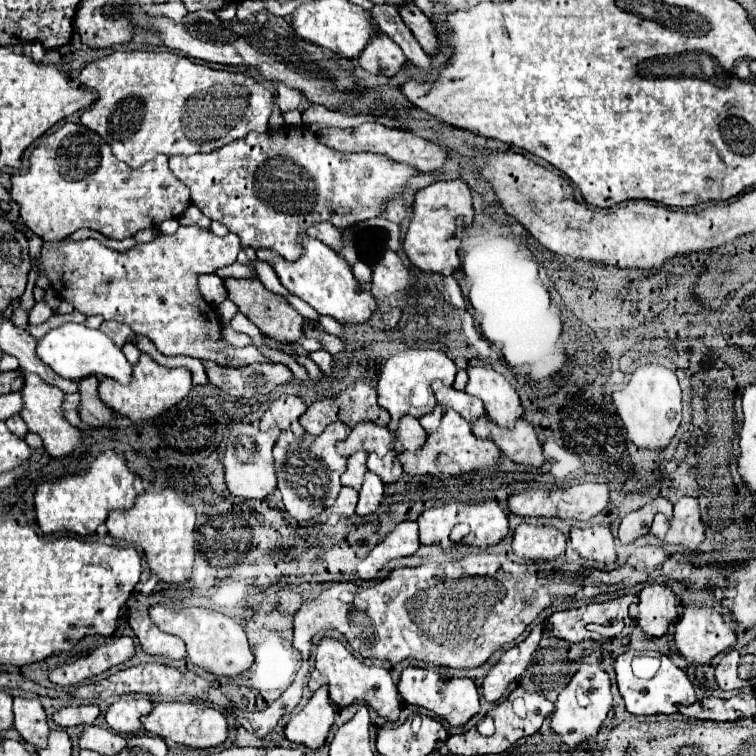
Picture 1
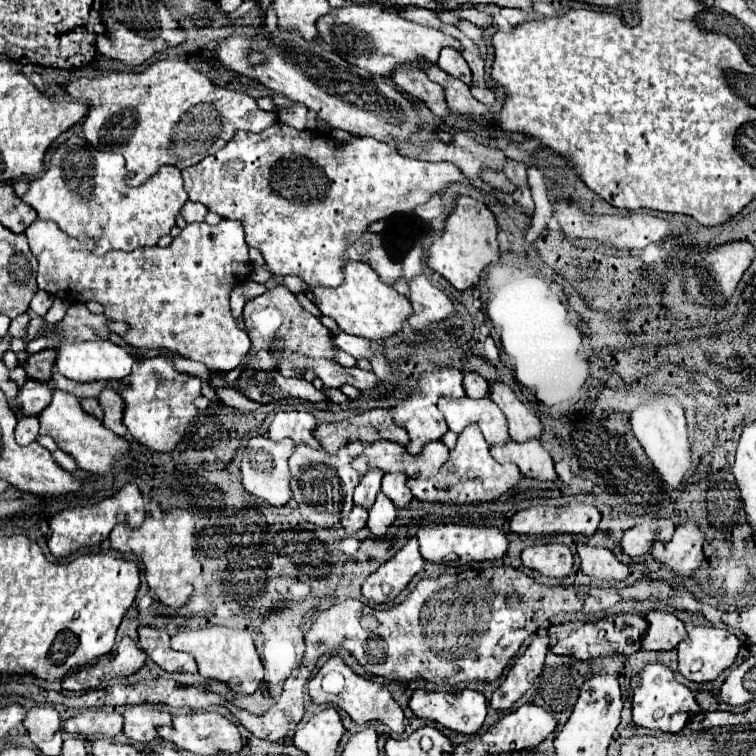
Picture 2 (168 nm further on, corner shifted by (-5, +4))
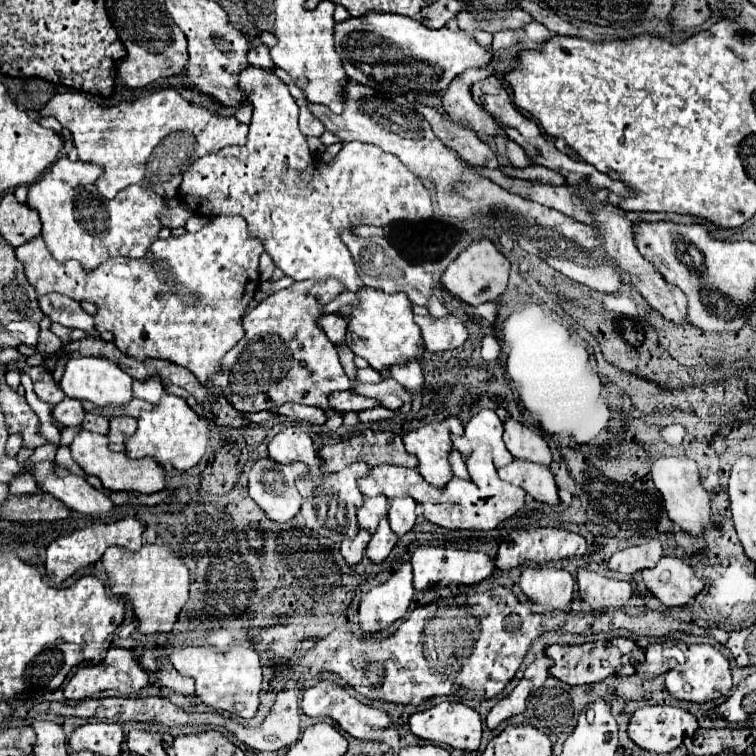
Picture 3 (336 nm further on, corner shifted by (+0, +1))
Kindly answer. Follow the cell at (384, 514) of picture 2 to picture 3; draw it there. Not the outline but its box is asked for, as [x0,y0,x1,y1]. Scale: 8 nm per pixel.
[366,519,396,563]

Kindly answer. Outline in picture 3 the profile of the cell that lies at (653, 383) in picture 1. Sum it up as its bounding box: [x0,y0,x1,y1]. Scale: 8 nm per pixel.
[650,455,710,535]

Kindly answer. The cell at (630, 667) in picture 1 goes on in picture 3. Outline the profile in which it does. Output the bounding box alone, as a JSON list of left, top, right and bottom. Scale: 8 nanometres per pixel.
[628,705,698,753]

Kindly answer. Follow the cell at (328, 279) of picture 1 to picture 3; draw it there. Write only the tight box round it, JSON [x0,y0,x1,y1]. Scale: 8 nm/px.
[336,287,422,371]

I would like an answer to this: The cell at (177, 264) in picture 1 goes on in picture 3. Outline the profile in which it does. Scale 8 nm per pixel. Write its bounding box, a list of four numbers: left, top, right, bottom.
[16,217,262,383]

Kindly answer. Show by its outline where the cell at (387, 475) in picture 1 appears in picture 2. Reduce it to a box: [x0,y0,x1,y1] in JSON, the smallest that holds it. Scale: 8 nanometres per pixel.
[383,476,413,508]

